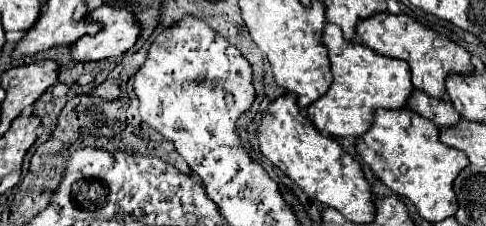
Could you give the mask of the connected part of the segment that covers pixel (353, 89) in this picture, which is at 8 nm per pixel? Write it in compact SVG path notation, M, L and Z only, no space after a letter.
M335 24L325 26L323 40L329 50L333 82L329 92L307 108L309 120L319 132L333 138L361 138L371 128L375 110L399 110L407 106L409 94L413 92L411 68L407 66L407 62L385 58L359 42L347 42L343 38L343 32Z

